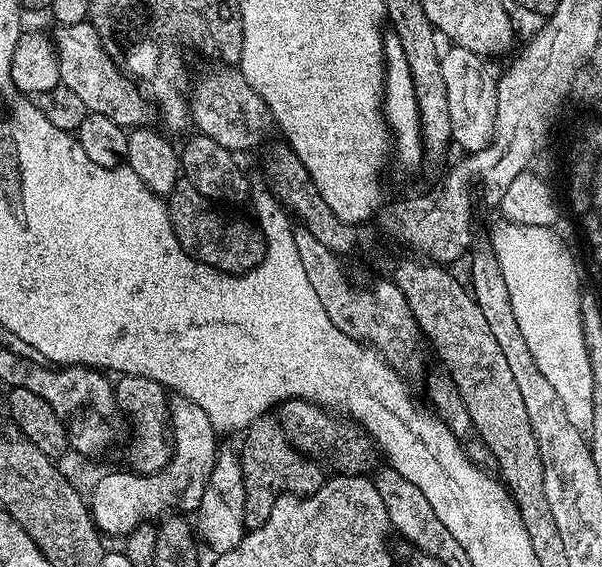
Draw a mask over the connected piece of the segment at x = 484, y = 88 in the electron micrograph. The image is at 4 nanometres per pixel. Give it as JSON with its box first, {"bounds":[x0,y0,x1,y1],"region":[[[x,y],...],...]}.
{"bounds":[440,46,497,153],"region":[[[446,46],[440,52],[443,85],[447,88],[447,109],[451,113],[453,143],[462,147],[462,152],[472,153],[483,149],[493,140],[495,109],[497,108],[497,80],[485,68],[486,60],[471,53],[471,49]]]}

